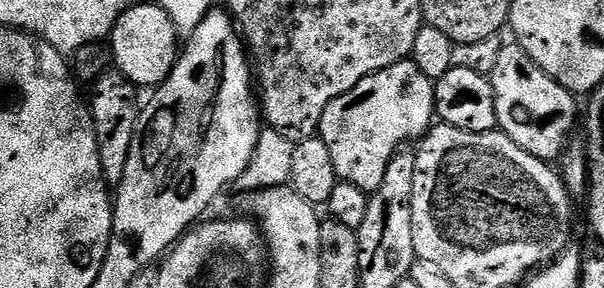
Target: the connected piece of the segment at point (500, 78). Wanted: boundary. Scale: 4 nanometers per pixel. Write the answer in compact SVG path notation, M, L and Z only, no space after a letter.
M516 42L506 43L501 49L499 62L495 65L491 79L493 81L493 89L495 90L497 128L504 132L507 138L511 138L511 142L515 142L515 146L527 150L527 154L531 154L535 158L546 162L556 161L558 157L562 155L561 147L568 142L569 135L573 132L573 127L575 127L576 124L578 127L578 97L574 95L574 93L568 92L559 82L551 79L551 77L522 50L520 44Z

